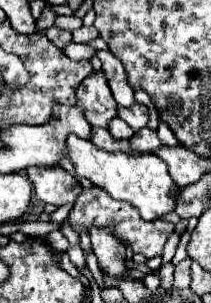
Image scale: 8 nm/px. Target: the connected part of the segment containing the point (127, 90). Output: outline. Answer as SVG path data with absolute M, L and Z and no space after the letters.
M98 52L96 54L102 62L102 72L106 74L108 78L108 84L110 84L110 90L114 94L114 100L120 104L120 106L126 106L130 108L132 102L134 102L134 90L132 86L128 84L128 78L126 78L126 70L122 66L122 62L112 54L112 52Z

